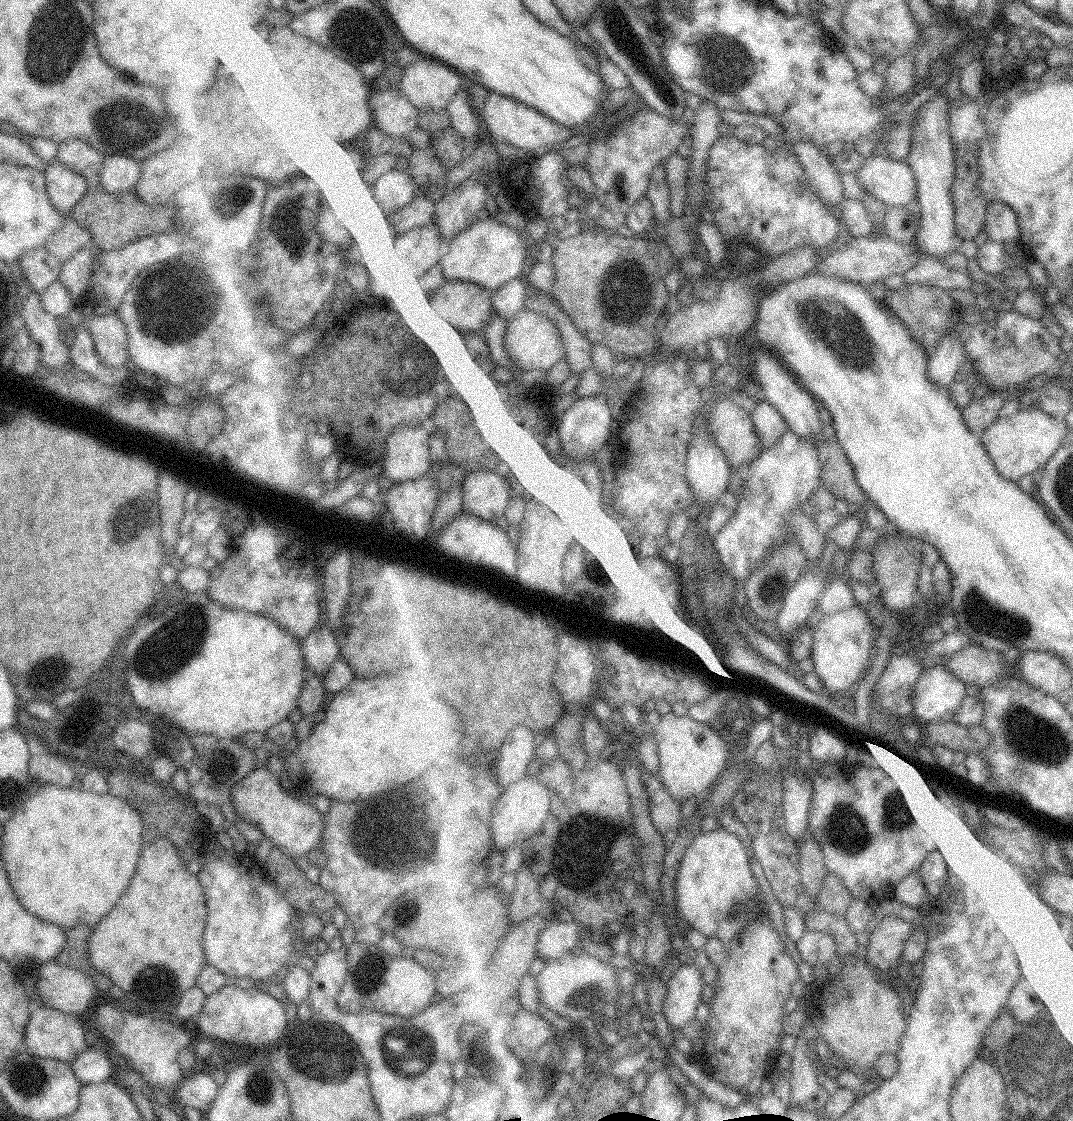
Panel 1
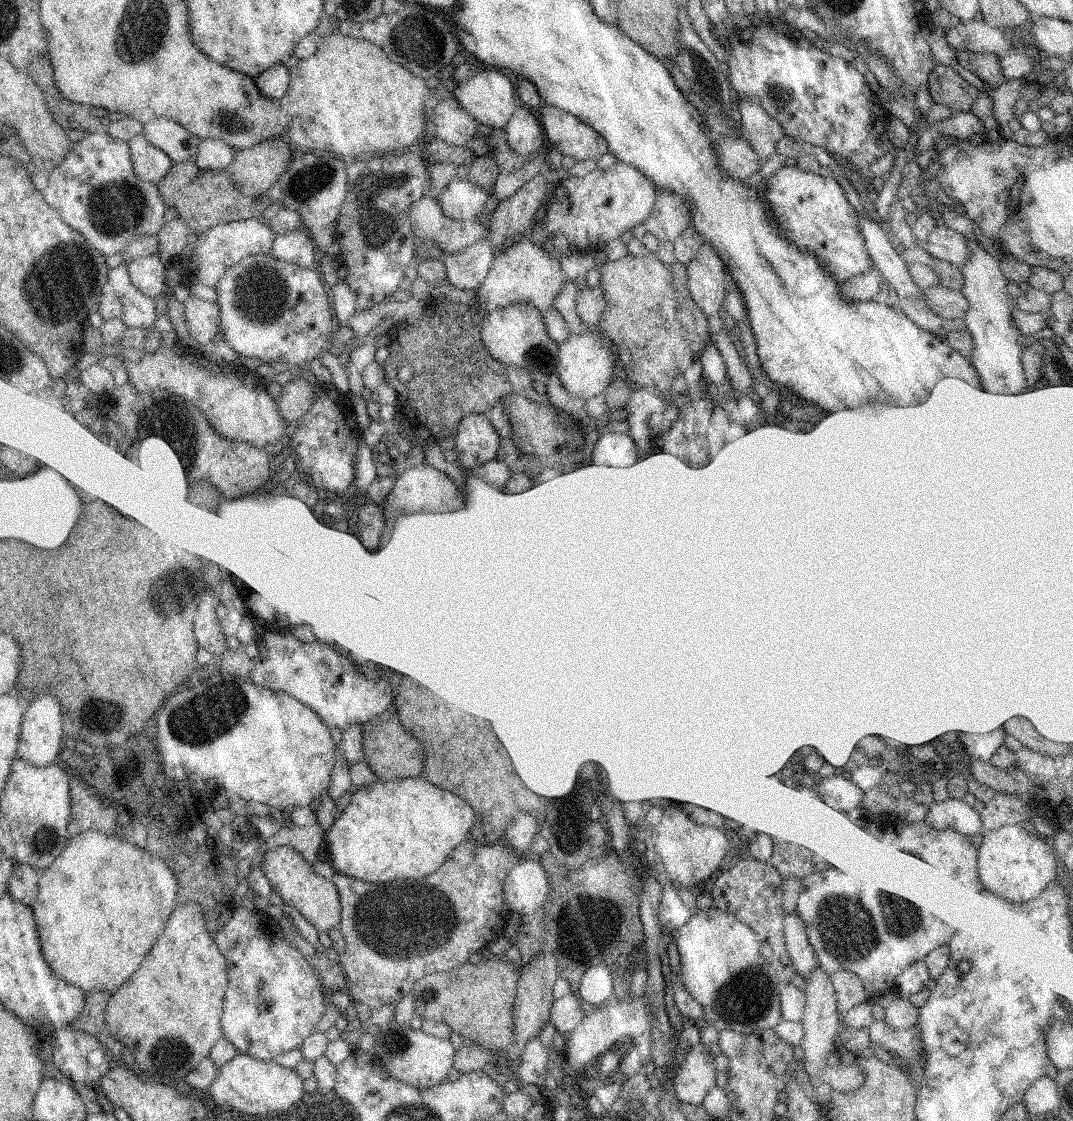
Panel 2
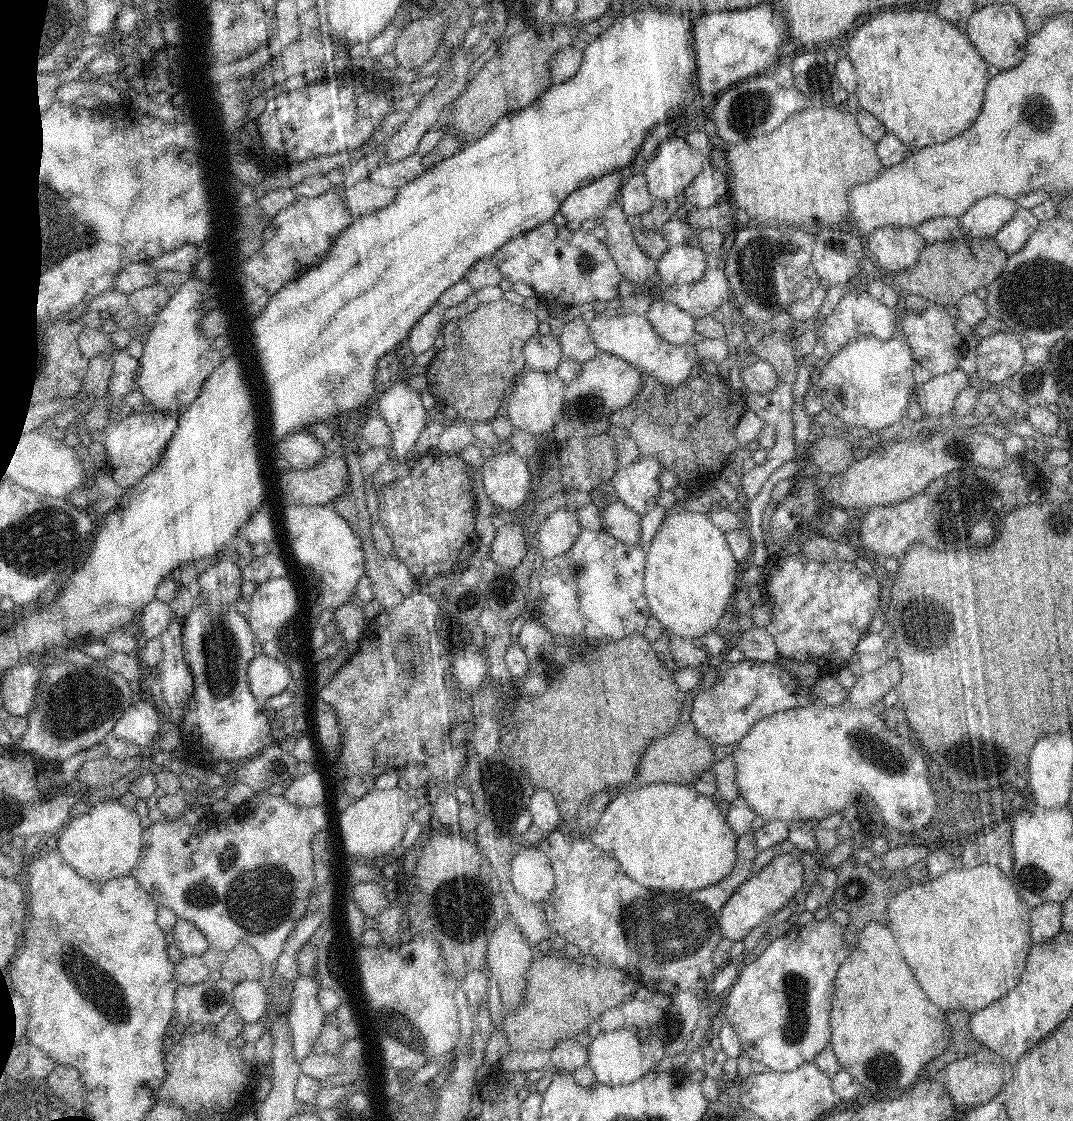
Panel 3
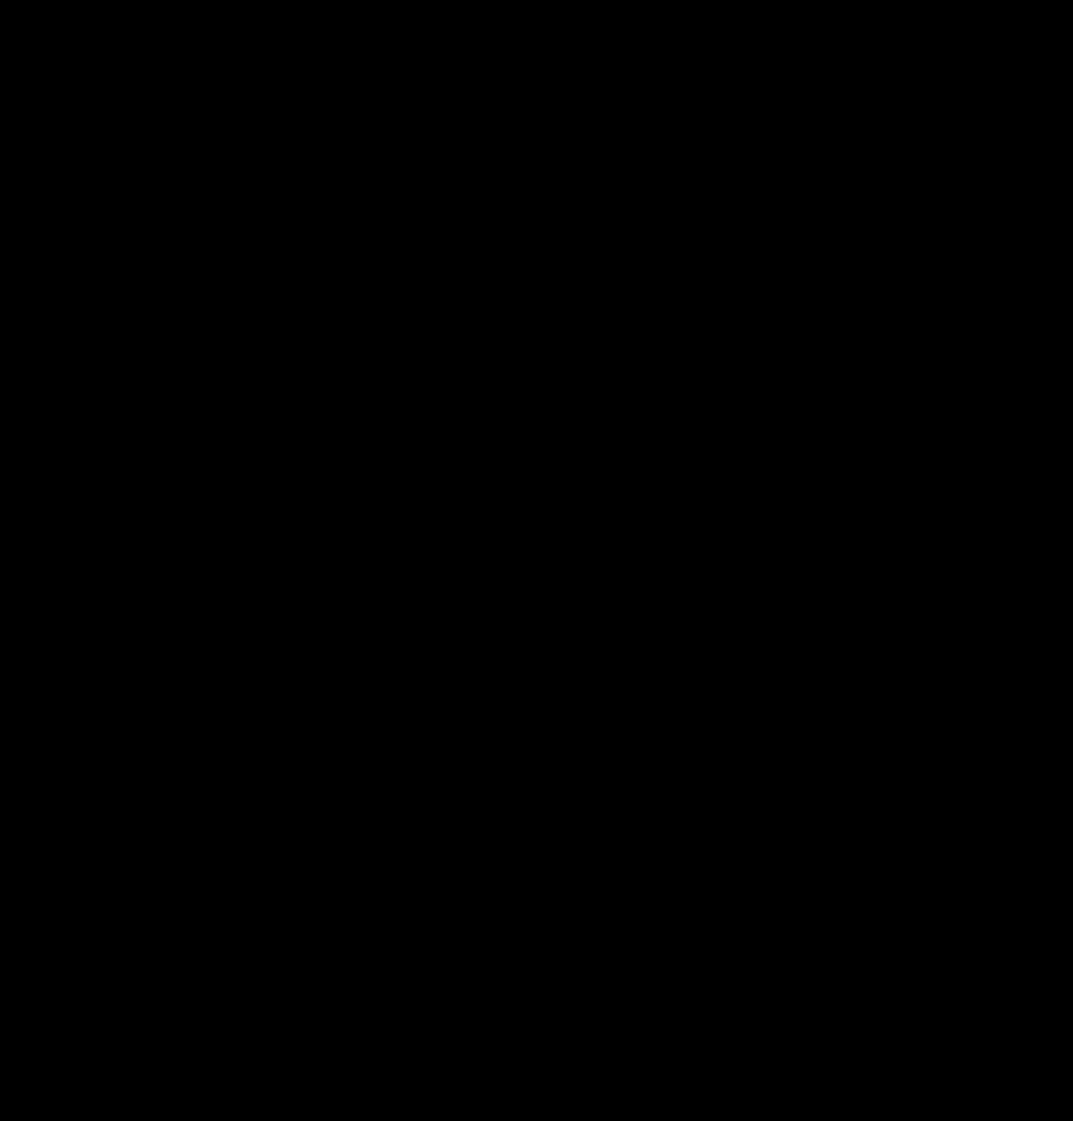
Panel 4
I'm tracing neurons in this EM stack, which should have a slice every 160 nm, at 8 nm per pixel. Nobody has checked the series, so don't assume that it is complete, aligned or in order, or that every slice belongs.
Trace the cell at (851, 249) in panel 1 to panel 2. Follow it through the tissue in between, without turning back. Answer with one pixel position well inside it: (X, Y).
(950, 304)

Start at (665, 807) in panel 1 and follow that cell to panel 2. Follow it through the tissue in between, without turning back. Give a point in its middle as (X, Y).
(673, 915)

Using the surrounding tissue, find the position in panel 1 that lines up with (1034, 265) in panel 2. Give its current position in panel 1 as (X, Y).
(1001, 209)

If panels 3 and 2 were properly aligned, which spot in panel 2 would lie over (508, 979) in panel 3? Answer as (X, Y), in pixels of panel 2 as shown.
(548, 983)

